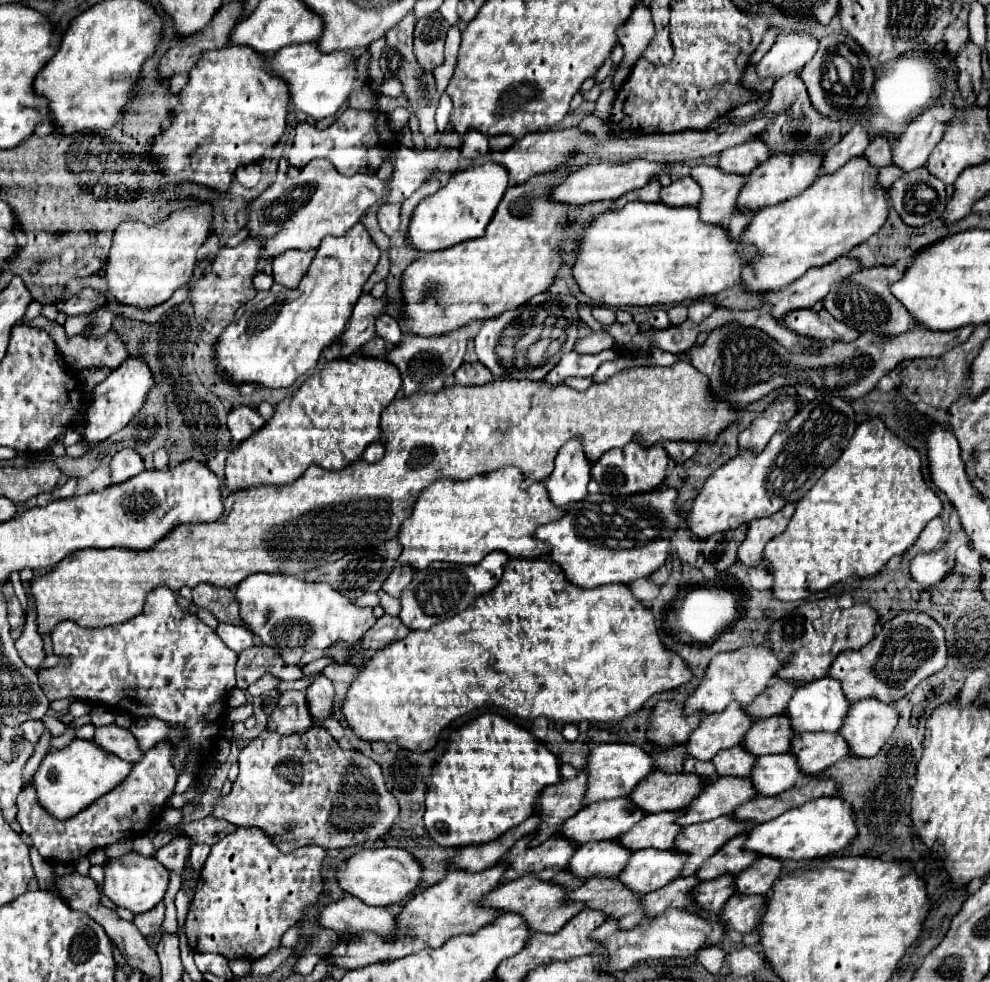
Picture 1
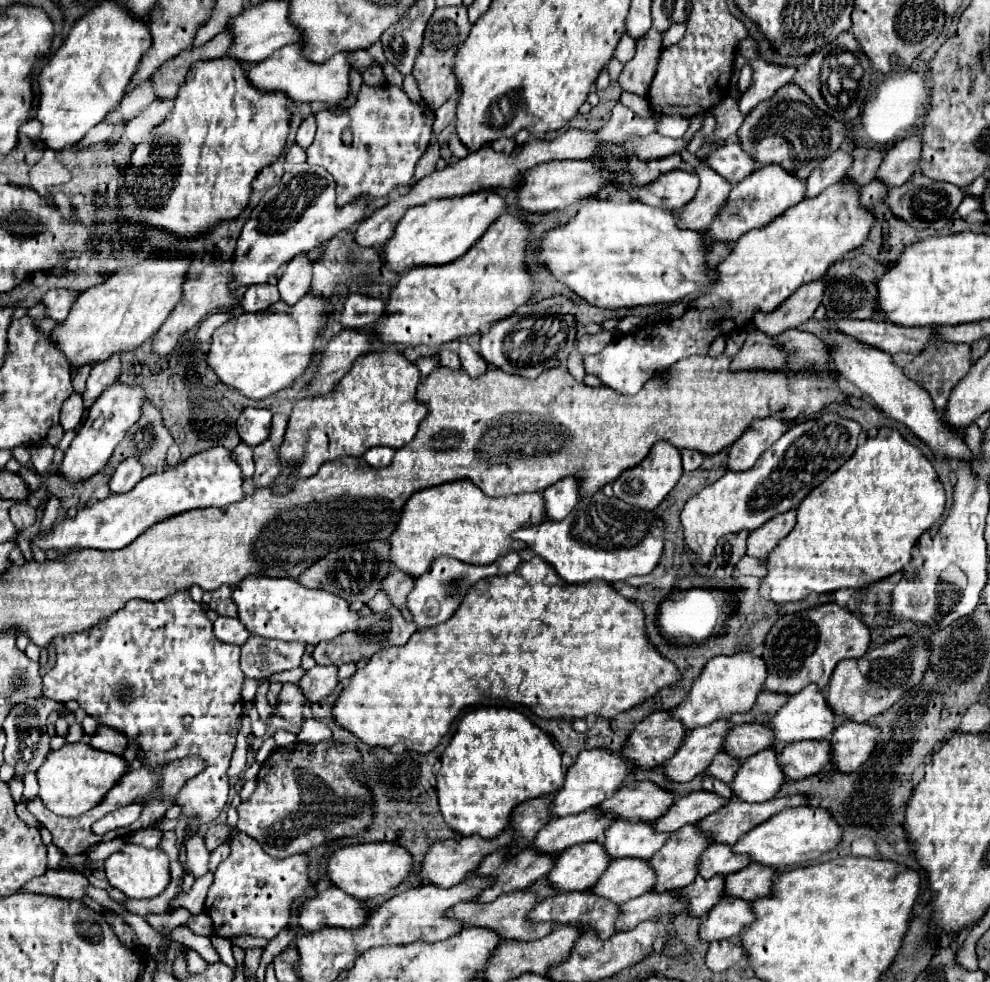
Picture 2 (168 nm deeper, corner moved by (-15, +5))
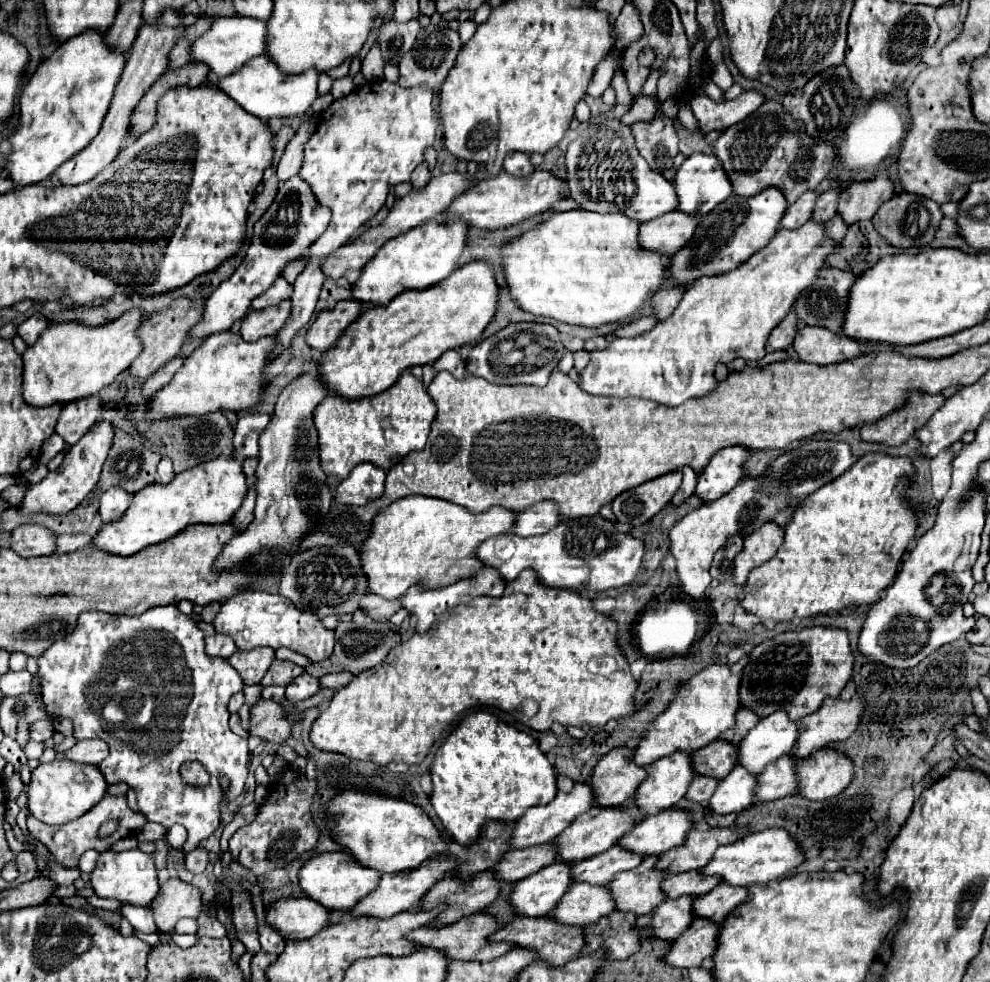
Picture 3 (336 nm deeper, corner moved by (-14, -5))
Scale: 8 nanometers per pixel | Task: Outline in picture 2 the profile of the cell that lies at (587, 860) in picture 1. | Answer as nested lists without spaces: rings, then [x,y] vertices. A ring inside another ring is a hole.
[[[574,844],[556,856],[556,864],[546,878],[548,884],[560,892],[588,890],[604,874],[608,864],[610,858],[600,844]]]

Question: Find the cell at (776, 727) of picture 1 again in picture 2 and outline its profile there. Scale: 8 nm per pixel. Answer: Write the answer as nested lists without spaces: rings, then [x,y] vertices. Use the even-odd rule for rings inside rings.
[[[740,724],[732,726],[732,732],[724,740],[724,752],[736,760],[746,760],[754,752],[772,746],[772,732],[764,724]]]

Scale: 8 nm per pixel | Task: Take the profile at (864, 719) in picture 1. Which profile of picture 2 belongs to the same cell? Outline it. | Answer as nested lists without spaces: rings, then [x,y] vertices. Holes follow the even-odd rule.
[[[844,720],[830,738],[832,768],[838,772],[854,772],[860,768],[874,750],[878,734],[880,730],[870,724],[854,724]]]

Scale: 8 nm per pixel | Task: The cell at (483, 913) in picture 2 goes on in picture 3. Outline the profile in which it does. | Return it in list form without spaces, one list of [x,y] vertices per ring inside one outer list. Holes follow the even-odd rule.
[[[475,912],[467,918],[461,918],[455,924],[447,924],[441,928],[435,928],[431,924],[421,926],[411,932],[411,938],[415,938],[415,942],[419,942],[421,946],[435,946],[437,950],[447,950],[447,954],[451,954],[451,958],[455,960],[493,960],[507,954],[511,948],[517,948],[517,944],[509,944],[509,942],[491,942],[489,936],[497,930],[499,930],[499,922],[495,916],[487,912]]]

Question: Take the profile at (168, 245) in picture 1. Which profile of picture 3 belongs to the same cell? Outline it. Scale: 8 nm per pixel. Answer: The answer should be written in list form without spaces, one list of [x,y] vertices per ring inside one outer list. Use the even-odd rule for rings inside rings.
[[[129,308],[117,320],[101,324],[101,326],[87,326],[75,320],[51,324],[47,330],[43,330],[39,340],[33,346],[29,346],[27,352],[23,354],[23,366],[25,366],[23,368],[23,398],[27,398],[27,402],[31,402],[33,406],[49,406],[55,402],[67,404],[85,396],[99,394],[103,386],[111,384],[117,378],[117,374],[125,372],[131,366],[131,362],[141,354],[143,344],[141,344],[141,338],[137,336],[137,330],[143,320],[145,320],[145,312],[141,308]]]

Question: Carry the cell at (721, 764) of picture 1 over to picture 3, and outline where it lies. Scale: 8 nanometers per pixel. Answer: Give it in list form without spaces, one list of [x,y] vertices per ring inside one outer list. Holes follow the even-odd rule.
[[[695,776],[695,782],[691,782],[691,790],[687,792],[685,798],[699,802],[699,804],[703,804],[703,802],[707,804],[711,800],[711,796],[715,794],[717,784],[719,784],[719,780],[711,778],[711,776]]]

